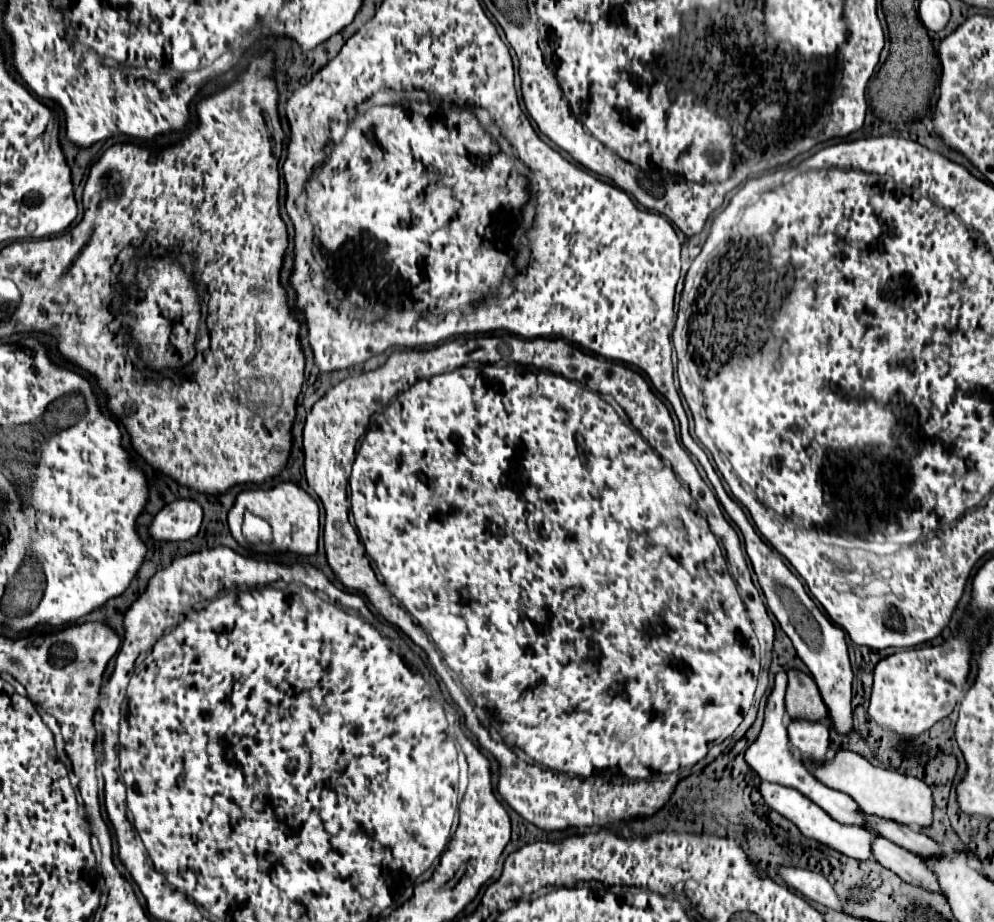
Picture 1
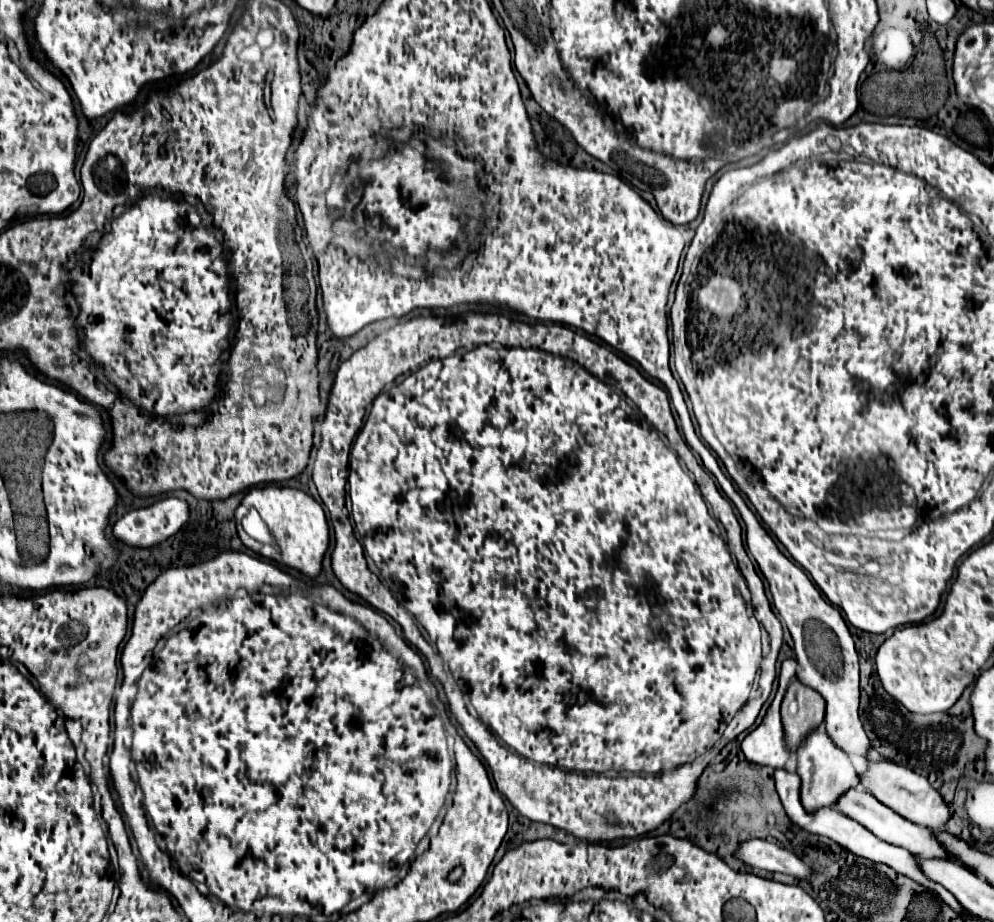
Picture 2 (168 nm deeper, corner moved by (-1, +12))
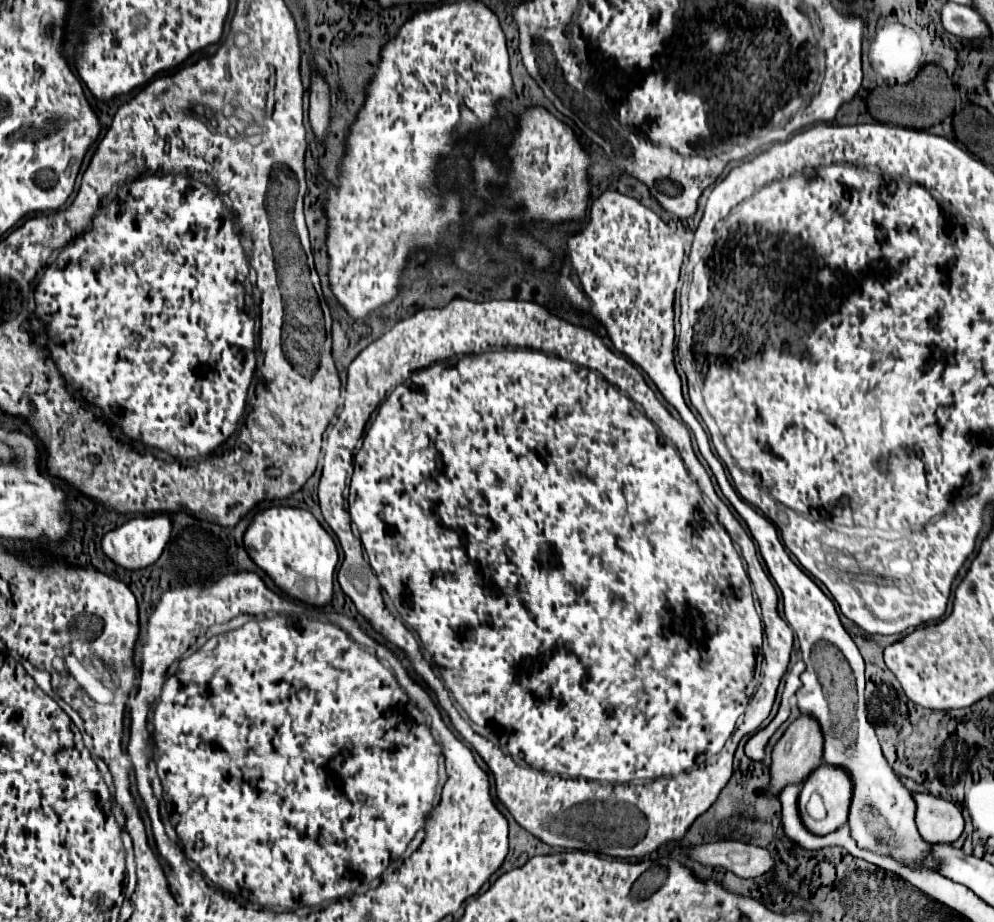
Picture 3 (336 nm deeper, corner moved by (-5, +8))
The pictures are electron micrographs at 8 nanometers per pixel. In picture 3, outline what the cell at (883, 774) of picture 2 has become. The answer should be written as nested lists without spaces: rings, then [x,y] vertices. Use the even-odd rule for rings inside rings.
[[[914,794],[916,826],[930,844],[954,844],[964,832],[962,812],[948,800],[932,794]]]

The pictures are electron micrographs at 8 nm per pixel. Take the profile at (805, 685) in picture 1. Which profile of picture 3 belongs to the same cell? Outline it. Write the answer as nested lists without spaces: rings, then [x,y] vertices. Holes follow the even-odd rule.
[[[802,714],[798,720],[794,720],[772,750],[768,792],[778,796],[782,792],[782,788],[786,788],[786,784],[802,784],[802,780],[806,776],[810,776],[810,772],[814,768],[818,768],[818,764],[822,762],[822,740],[824,738],[818,728],[818,722],[812,716]]]

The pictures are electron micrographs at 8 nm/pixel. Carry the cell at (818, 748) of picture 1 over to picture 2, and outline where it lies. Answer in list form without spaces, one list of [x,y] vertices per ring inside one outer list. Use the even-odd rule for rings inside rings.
[[[824,726],[814,728],[814,732],[810,732],[802,740],[796,754],[798,754],[798,776],[802,778],[802,804],[806,804],[806,808],[810,812],[816,808],[834,804],[846,790],[860,784],[858,774],[854,770],[848,754],[840,752],[840,748],[832,744]]]

